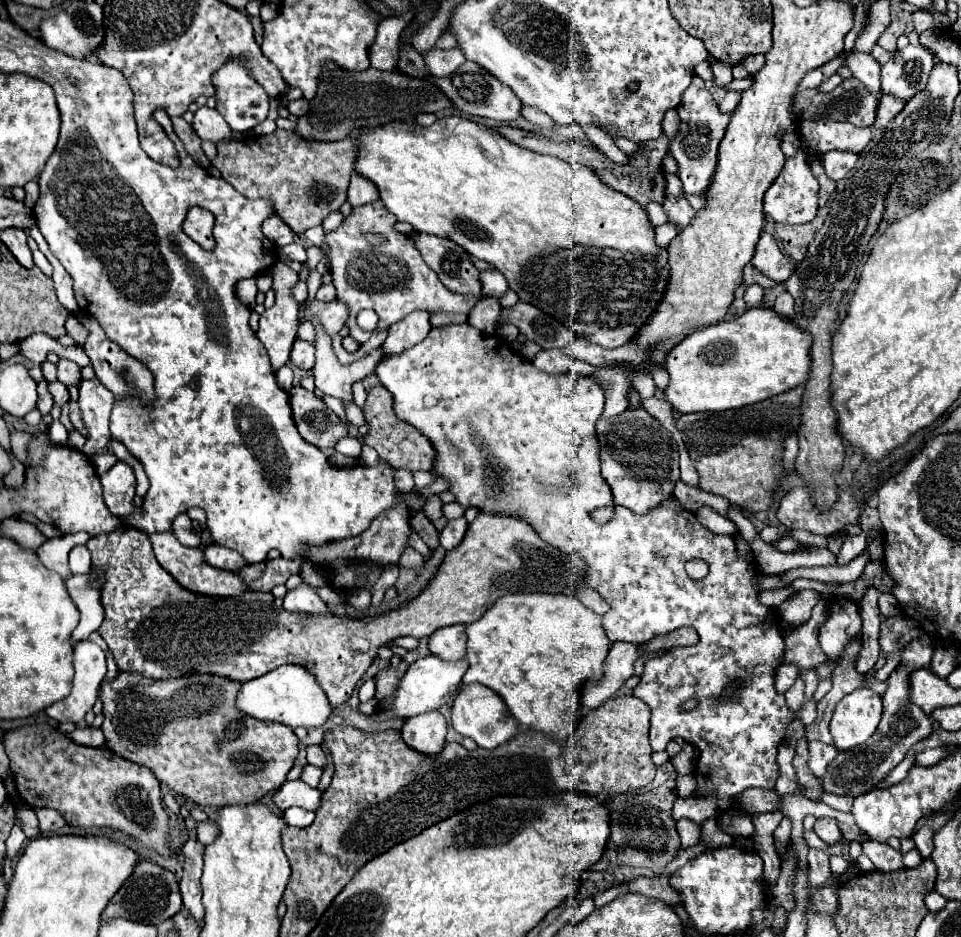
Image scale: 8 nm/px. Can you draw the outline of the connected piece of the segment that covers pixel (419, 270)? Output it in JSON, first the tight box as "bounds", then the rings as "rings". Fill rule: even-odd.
{"bounds":[325,200,479,344],"rings":[[[377,200],[363,206],[353,206],[351,214],[341,222],[341,226],[325,234],[325,242],[329,246],[329,270],[337,288],[337,298],[349,306],[347,326],[359,344],[369,340],[369,332],[361,330],[353,316],[365,308],[377,312],[377,330],[385,330],[413,310],[427,310],[429,314],[441,310],[469,314],[469,310],[479,300],[447,290],[417,252],[413,240],[395,230],[395,222],[397,218],[387,212],[387,208],[383,208],[381,200]],[[367,234],[381,234],[385,240],[377,246],[371,246]]]}

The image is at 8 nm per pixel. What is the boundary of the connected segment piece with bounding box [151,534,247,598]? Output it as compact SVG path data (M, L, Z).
M153 534L151 536L151 544L155 550L155 558L157 562L171 574L175 576L175 582L189 590L189 592L197 592L197 594L207 594L207 596L221 596L221 598L229 598L229 596L241 596L241 592L247 592L245 584L241 584L241 576L237 576L237 572L229 572L229 570L219 570L209 566L203 560L203 550L199 548L187 548L183 544L179 544L179 540L173 534Z

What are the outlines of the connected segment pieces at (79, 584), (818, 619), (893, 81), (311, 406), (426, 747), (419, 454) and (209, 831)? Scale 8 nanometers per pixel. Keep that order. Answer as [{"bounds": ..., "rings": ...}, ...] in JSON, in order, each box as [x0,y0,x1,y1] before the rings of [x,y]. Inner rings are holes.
[{"bounds":[65,568,105,642],"rings":[[[91,568],[85,576],[67,576],[65,580],[69,596],[75,600],[75,606],[81,612],[79,626],[73,630],[73,642],[87,638],[93,630],[99,630],[105,610],[101,604],[101,586],[103,586],[103,572]]]},{"bounds":[785,598,829,668],"rings":[[[821,598],[811,614],[811,620],[785,636],[785,662],[795,662],[799,668],[817,668],[829,658],[817,644],[817,630],[827,618],[827,598]]]},{"bounds":[881,44,933,100],"rings":[[[909,44],[907,48],[897,50],[895,56],[881,68],[883,94],[911,100],[927,86],[927,78],[933,66],[933,54],[923,46]]]},{"bounds":[289,386,347,448],"rings":[[[295,386],[289,392],[289,404],[299,434],[317,448],[333,448],[347,436],[347,422],[329,410],[313,392]]]},{"bounds":[401,710,447,756],"rings":[[[437,710],[409,718],[401,728],[401,738],[405,740],[405,744],[409,744],[409,748],[415,748],[415,752],[427,756],[441,752],[441,746],[445,746],[445,734],[447,720]]]},{"bounds":[363,386,435,470],"rings":[[[383,386],[371,388],[369,394],[367,394],[363,412],[365,412],[367,424],[369,424],[369,432],[365,434],[365,444],[375,448],[381,460],[389,462],[393,468],[405,468],[405,470],[429,470],[431,468],[433,458],[435,458],[433,446],[413,426],[409,426],[407,422],[403,422],[395,416],[393,400],[391,400],[389,390],[385,390]],[[389,420],[393,420],[391,426],[389,426]]]},{"bounds":[197,820,217,844],"rings":[[[207,820],[207,822],[199,822],[197,824],[197,840],[203,844],[211,844],[217,838],[217,824]]]}]

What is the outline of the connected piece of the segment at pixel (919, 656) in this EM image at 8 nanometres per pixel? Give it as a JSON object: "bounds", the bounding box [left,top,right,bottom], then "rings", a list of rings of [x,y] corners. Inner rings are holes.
{"bounds":[823,634,933,798],"rings":[[[923,634],[909,642],[901,656],[901,668],[893,670],[889,676],[889,688],[883,694],[883,718],[877,726],[877,732],[857,748],[851,748],[849,752],[839,752],[835,760],[829,764],[825,776],[823,776],[823,790],[839,796],[851,796],[857,798],[865,792],[871,792],[877,788],[881,780],[889,776],[889,772],[905,758],[907,750],[917,744],[919,740],[927,738],[931,734],[933,718],[927,716],[919,706],[915,706],[909,700],[909,674],[917,668],[927,668],[933,656],[933,638],[929,634]]]}

